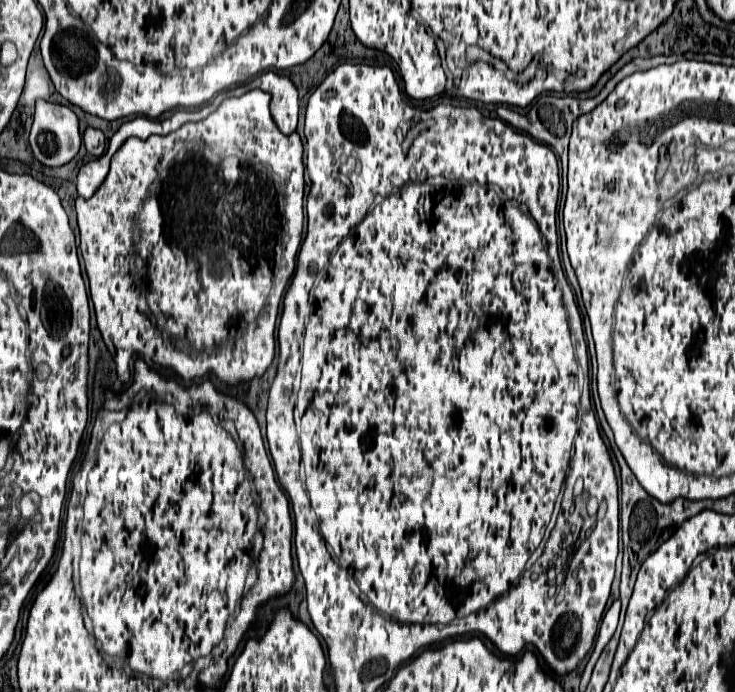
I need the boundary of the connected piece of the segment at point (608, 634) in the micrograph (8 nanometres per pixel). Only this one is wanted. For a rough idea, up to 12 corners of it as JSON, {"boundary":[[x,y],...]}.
{"boundary":[[614,601],[602,619],[594,645],[594,657],[612,639],[620,601]]}

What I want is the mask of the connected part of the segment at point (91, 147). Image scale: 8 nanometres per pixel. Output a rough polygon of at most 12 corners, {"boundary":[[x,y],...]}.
{"boundary":[[88,127],[82,143],[90,155],[104,153],[104,133]]}

